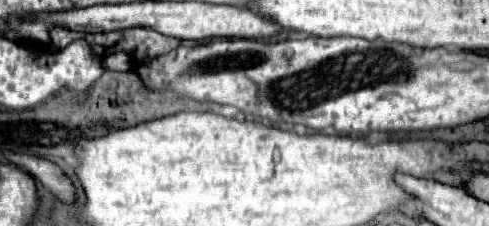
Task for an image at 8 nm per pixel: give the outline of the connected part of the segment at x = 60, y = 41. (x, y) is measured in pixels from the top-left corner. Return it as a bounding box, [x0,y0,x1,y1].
[52,28,78,48]

